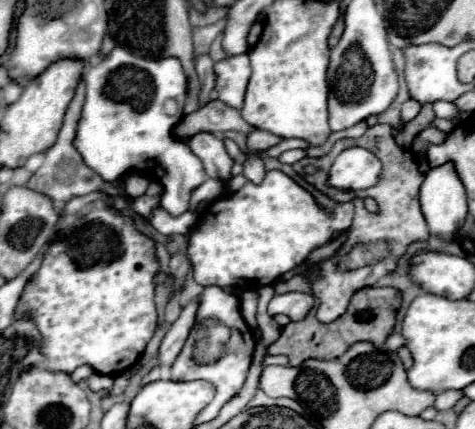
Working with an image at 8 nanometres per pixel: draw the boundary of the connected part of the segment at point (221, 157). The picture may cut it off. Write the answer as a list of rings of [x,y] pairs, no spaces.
[[[197,132],[187,140],[193,154],[203,162],[203,168],[209,178],[229,180],[233,158],[225,152],[223,140],[211,132]]]

